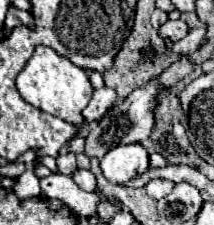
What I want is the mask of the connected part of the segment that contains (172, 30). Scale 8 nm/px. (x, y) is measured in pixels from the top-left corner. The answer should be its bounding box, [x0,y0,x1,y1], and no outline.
[159,19,189,43]

